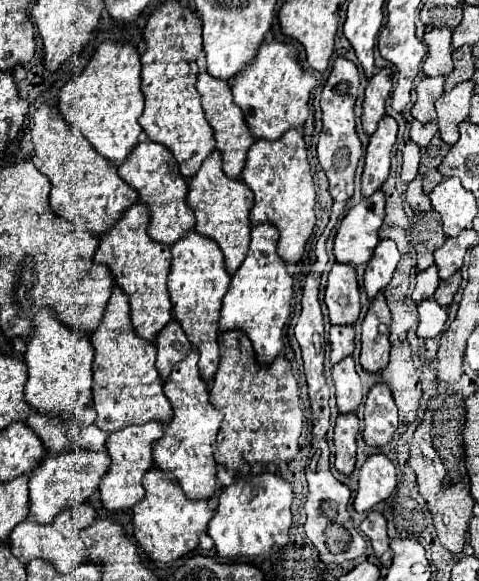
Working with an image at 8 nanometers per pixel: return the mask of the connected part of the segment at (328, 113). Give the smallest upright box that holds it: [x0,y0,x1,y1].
[317,58,363,238]

